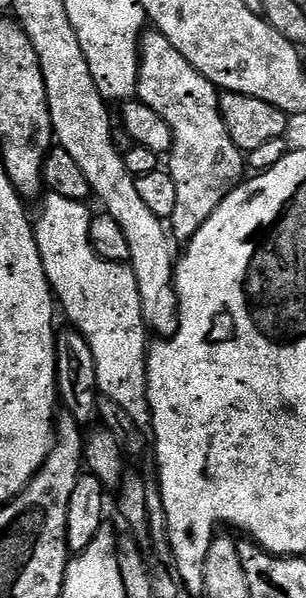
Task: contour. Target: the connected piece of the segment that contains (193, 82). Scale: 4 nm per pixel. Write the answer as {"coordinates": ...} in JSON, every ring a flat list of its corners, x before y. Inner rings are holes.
{"coordinates":[[151,29,142,34,140,38,140,65,139,65,139,75,137,83,137,94,136,98,144,103,145,106,151,107,157,115,159,115,172,129,173,135,173,148,168,154,167,160,169,160,169,165,167,165,167,171,173,177,173,182,175,183,176,189,176,201,175,201,175,211,167,219,168,228,171,230,172,238,179,244,186,244,191,238,198,233,199,227,203,225,210,218,217,209,219,203,226,198,226,195,230,193,233,189,236,189,239,184,244,180,247,173,247,164,244,152,238,148,232,139,230,139,229,133,226,131,226,123,222,118,221,107,220,107,220,90,217,86,210,83,210,81,203,76,184,56,178,51,174,45,171,44,167,38,162,36,160,30]]}

